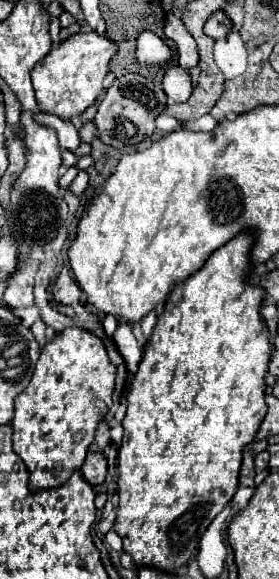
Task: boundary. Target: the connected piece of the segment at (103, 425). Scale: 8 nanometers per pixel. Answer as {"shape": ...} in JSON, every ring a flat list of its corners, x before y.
{"shape":[[101,420,99,424,97,424,97,432,95,432,95,442,91,444,91,452,103,452,103,448,107,446,111,442,111,438,109,438,109,424,105,422,105,420]]}

